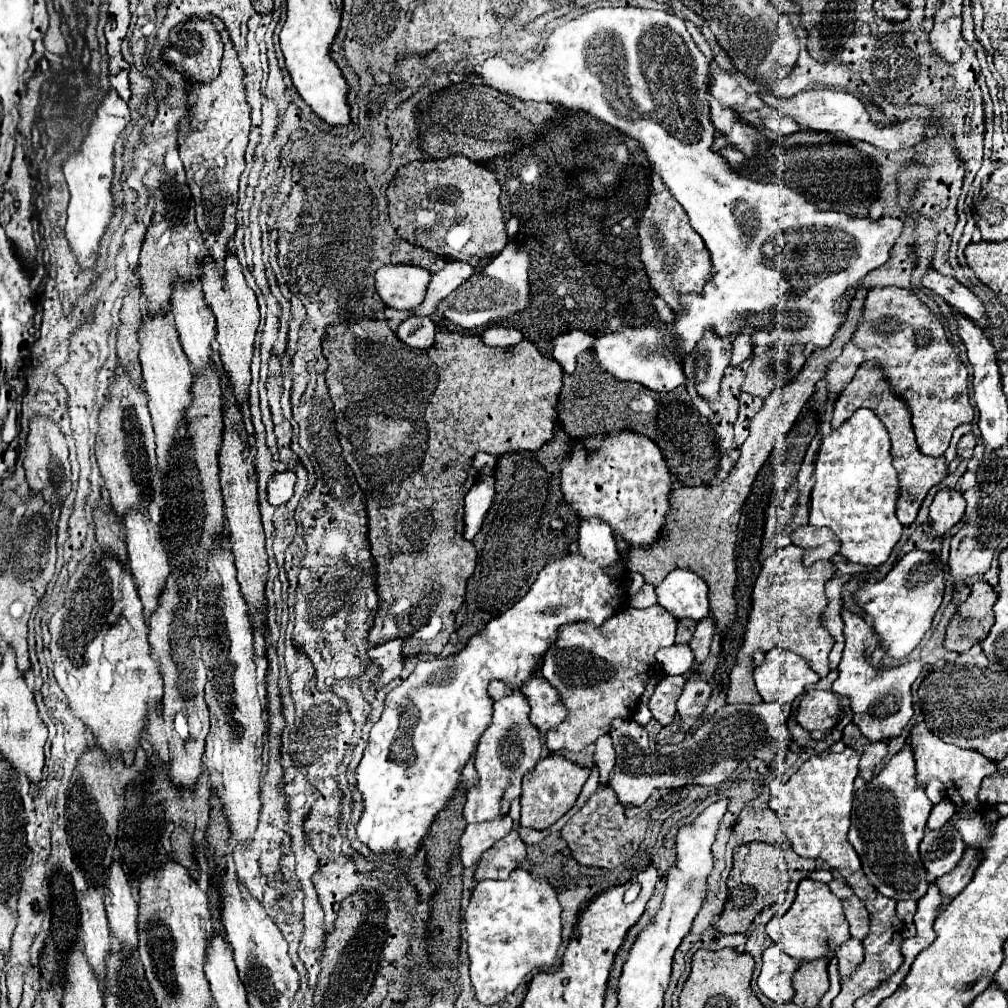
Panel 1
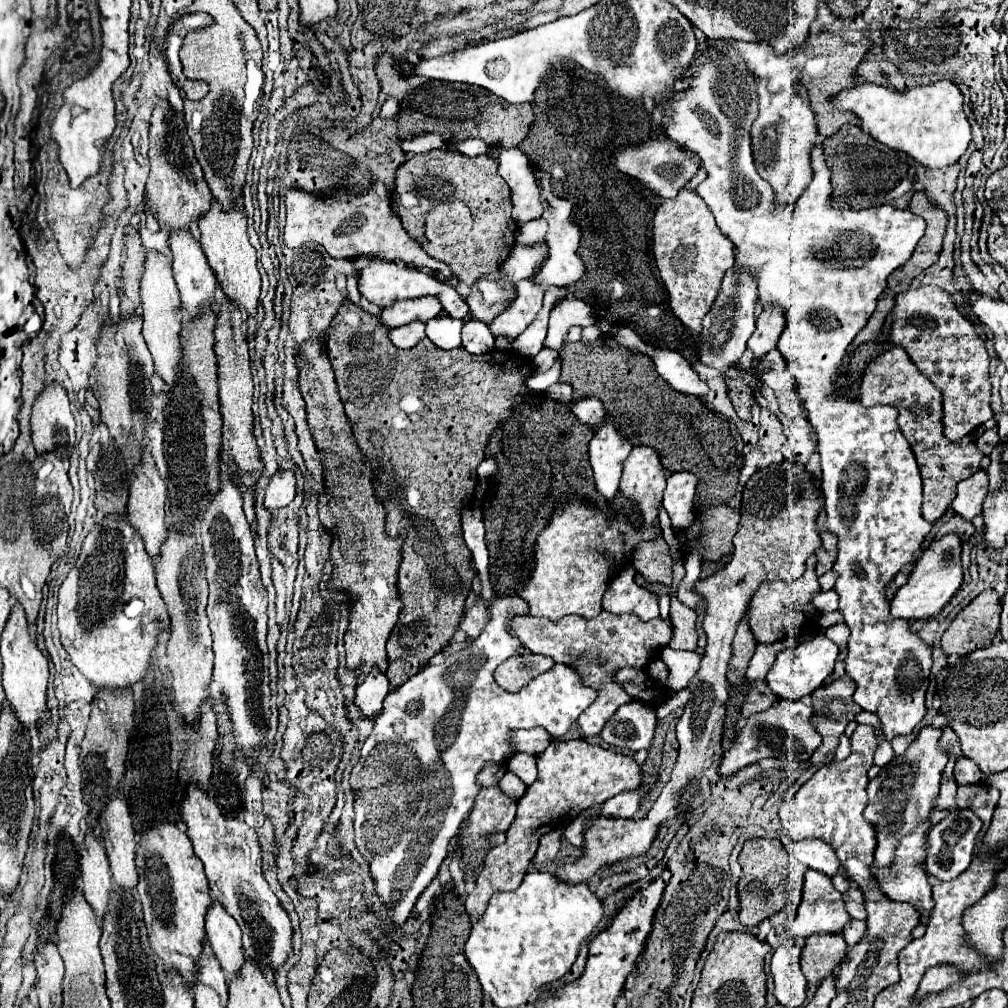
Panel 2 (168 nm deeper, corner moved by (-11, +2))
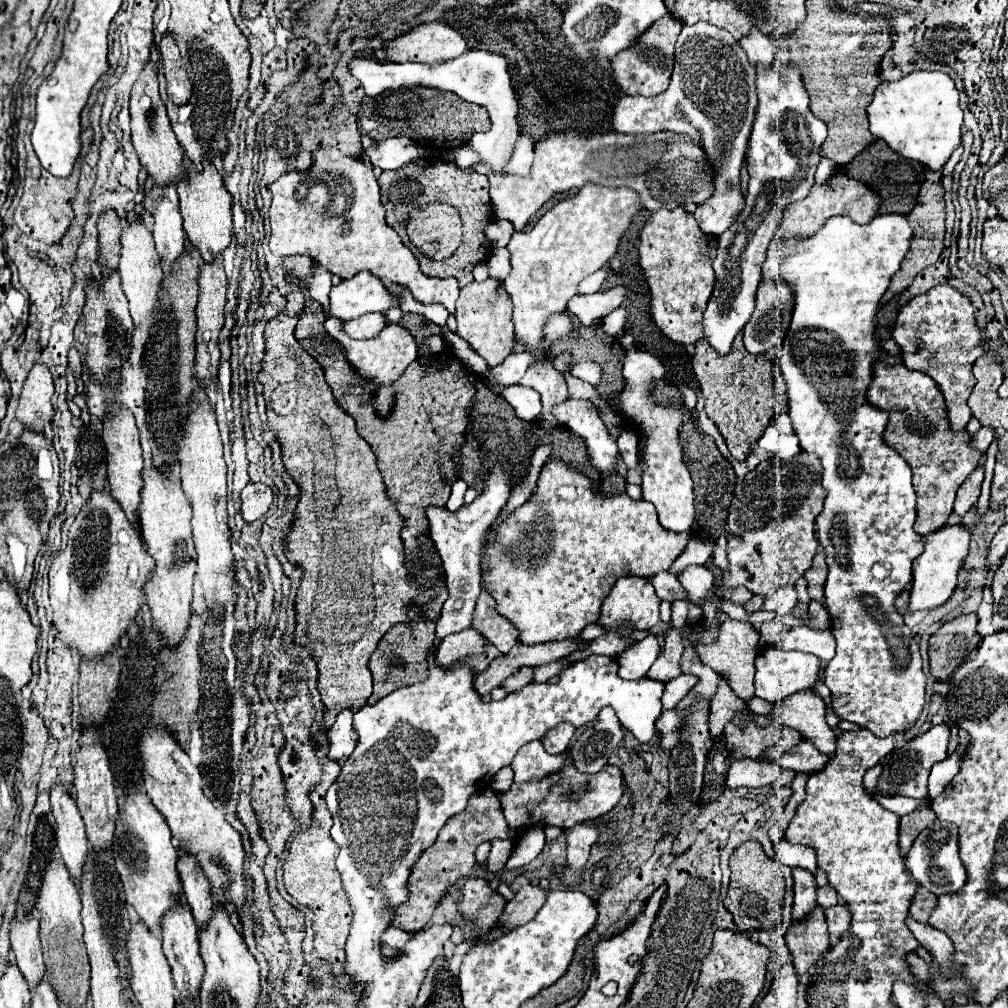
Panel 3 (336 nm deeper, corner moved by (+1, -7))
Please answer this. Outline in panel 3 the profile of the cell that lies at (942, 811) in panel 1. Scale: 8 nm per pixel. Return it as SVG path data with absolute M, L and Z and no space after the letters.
M959 732L959 746L957 746L957 750L949 756L949 758L945 758L943 762L939 762L939 764L935 764L935 768L931 770L931 776L929 776L929 796L937 796L939 792L941 792L941 788L945 786L945 782L951 782L953 778L955 778L955 774L959 772L959 756L961 756L961 752L959 750L963 750L965 746L963 744L967 744L965 740L969 740L963 732Z

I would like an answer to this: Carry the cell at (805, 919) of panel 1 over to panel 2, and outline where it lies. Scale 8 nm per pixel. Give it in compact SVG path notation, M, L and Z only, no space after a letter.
M807 869L805 883L803 883L803 901L801 901L801 907L799 907L797 915L793 919L789 919L789 927L791 927L791 931L795 935L797 945L803 947L805 939L809 935L813 935L813 933L839 933L849 919L851 919L851 915L845 909L843 895L833 887L831 877L815 871L815 869Z

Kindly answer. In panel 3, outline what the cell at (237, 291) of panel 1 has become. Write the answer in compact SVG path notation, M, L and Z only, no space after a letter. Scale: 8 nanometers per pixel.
M207 162L203 172L197 172L191 164L185 178L179 182L179 204L183 216L183 228L193 248L201 254L203 262L211 262L221 256L233 240L233 220L231 220L231 194L227 192L217 168Z

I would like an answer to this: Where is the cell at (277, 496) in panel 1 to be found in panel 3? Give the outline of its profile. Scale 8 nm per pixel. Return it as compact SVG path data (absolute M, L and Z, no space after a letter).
M249 482L241 492L241 516L245 522L259 520L273 504L273 490L267 484Z

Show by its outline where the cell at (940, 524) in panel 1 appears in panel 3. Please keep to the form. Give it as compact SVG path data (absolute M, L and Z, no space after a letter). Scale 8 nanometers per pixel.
M977 468L959 486L957 498L955 498L955 506L953 506L953 512L957 516L965 516L975 506L975 502L979 498L979 492L981 492L981 482L983 482L983 468Z

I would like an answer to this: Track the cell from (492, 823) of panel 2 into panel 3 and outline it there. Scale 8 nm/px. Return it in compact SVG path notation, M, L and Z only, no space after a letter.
M479 790L471 796L467 808L461 814L455 814L445 828L441 828L437 842L427 848L427 852L423 852L423 856L417 860L417 864L413 866L411 878L409 878L409 890L411 896L409 900L397 908L395 918L393 918L393 926L403 928L407 932L419 932L427 926L433 910L437 908L439 900L447 894L447 888L451 884L459 884L461 880L465 880L471 872L471 868L475 866L475 850L479 844L487 842L487 840L495 840L495 838L513 838L515 834L507 828L507 822L503 818L503 810L501 810L501 800L499 796L491 790Z

